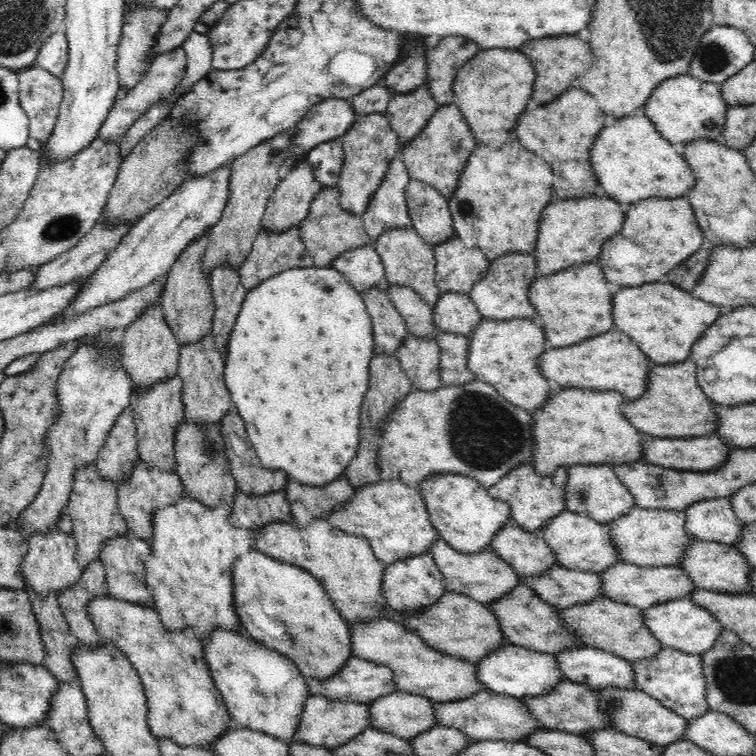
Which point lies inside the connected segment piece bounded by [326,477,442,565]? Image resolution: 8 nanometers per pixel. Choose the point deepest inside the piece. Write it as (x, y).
(393, 518)

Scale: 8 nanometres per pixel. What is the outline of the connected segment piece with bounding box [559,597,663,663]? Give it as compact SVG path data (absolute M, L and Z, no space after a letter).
M596 598L592 602L574 604L564 610L560 609L561 624L573 632L584 647L592 647L611 652L628 662L655 655L663 646L658 639L645 627L644 610L614 600Z

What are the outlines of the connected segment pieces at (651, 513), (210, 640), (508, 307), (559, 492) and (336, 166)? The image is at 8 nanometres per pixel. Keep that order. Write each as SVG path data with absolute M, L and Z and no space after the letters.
M634 505L627 513L610 521L612 543L616 545L618 559L622 563L636 564L640 567L678 567L684 560L684 554L696 537L684 531L684 511L668 509L640 508Z
M220 627L214 629L203 641L203 655L206 667L210 667L216 691L221 694L234 727L265 732L288 743L293 742L305 700L311 695L308 692L307 678L300 673L296 664L259 641L248 640L236 631Z
M504 253L489 261L486 272L478 279L469 292L469 298L480 314L489 319L510 320L524 317L537 321L536 309L529 302L529 284L536 278L536 261L532 253Z
M531 463L521 464L506 475L501 476L491 487L487 488L488 494L509 504L509 514L516 524L527 531L538 535L540 529L548 519L566 510L565 484L568 476L567 466L555 468L555 473L550 476L538 474Z
M342 136L317 144L307 152L306 159L323 188L337 186L344 160Z

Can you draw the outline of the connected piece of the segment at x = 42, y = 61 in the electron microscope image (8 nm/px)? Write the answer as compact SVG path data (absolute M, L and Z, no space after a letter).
M64 28L49 36L36 56L35 66L60 78L68 64L67 38Z

